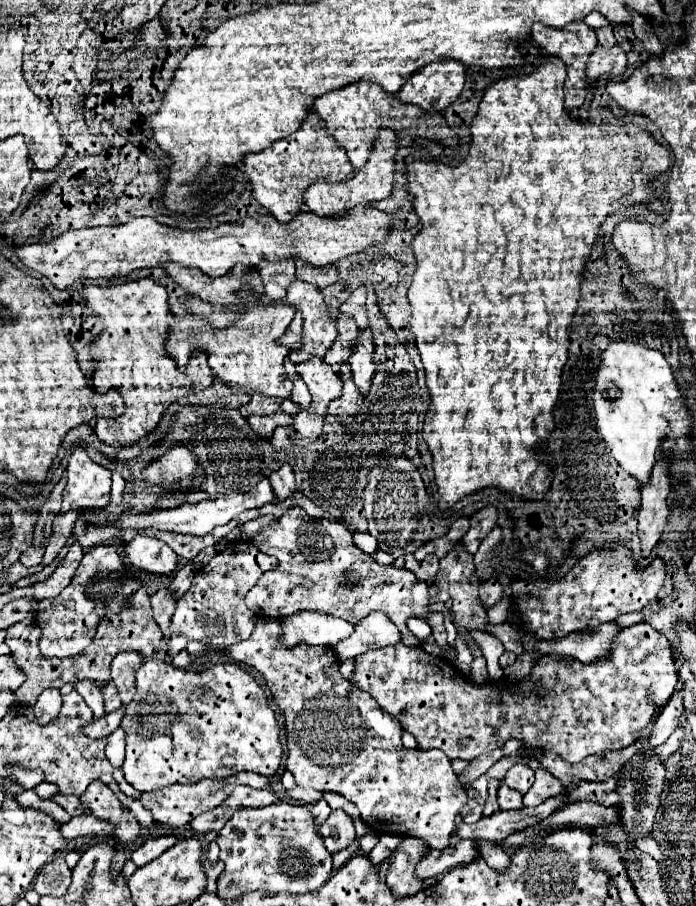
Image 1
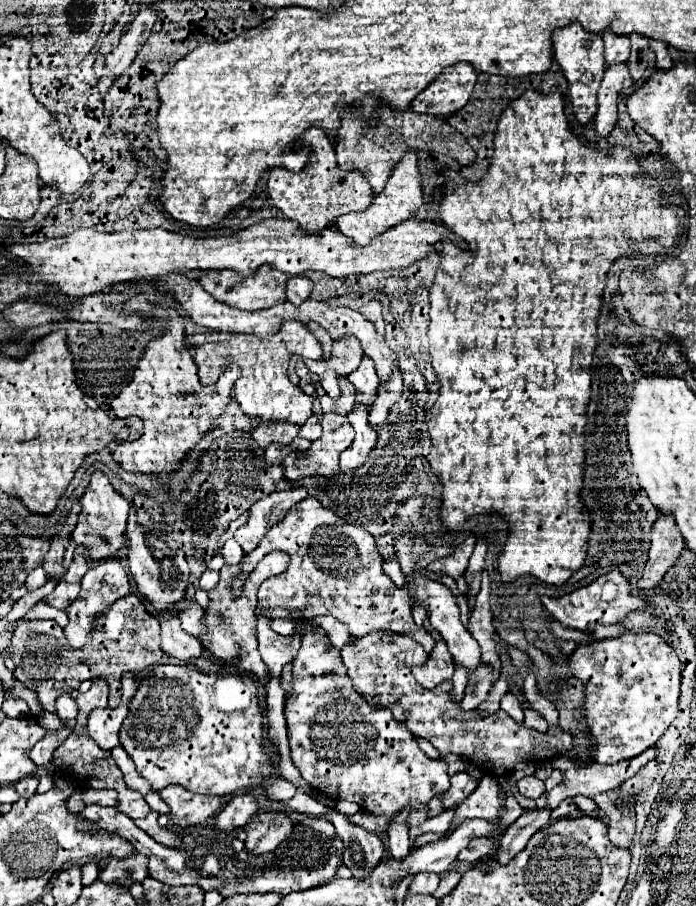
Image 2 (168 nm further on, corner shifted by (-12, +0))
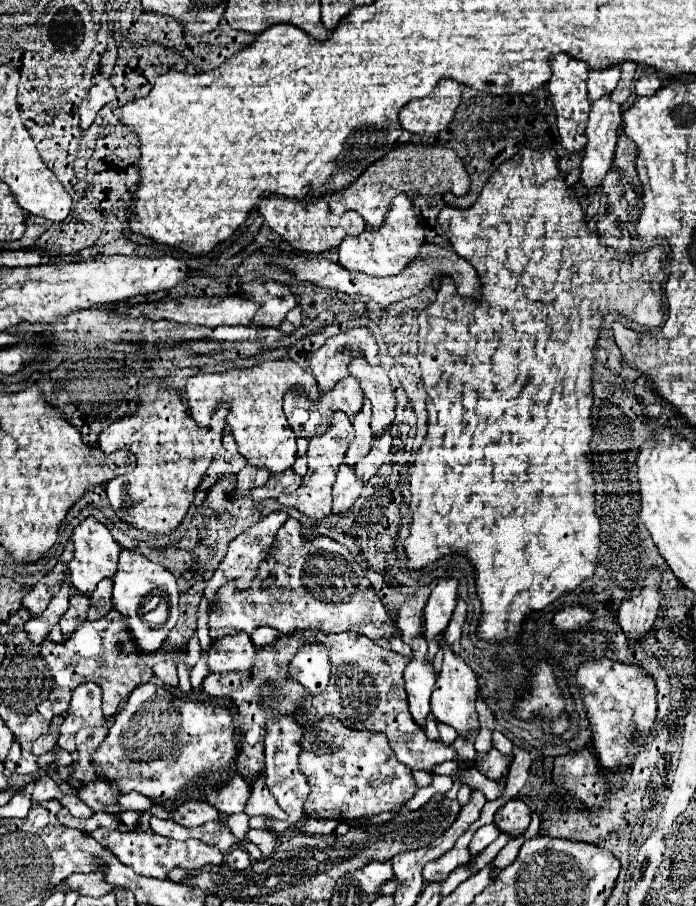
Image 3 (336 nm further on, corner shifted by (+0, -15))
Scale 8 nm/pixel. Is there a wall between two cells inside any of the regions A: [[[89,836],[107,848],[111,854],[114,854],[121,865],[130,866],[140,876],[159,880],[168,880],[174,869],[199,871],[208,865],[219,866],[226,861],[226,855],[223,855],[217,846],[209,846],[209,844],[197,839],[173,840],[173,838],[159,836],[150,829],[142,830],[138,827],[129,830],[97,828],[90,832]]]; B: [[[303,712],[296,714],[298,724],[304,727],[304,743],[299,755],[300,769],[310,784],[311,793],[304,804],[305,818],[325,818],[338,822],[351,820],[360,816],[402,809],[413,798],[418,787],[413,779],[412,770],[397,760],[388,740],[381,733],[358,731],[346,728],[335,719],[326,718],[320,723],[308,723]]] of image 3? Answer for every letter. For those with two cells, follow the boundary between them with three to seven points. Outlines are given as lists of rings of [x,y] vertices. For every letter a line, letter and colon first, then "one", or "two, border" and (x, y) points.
A: one
B: one

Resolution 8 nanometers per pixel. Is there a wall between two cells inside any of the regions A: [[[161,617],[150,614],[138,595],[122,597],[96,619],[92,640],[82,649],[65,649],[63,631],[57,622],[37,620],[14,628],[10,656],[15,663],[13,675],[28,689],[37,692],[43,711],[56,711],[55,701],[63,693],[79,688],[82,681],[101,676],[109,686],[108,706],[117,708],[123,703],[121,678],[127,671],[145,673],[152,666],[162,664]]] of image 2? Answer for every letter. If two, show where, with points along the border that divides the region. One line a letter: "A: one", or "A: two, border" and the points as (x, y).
A: one

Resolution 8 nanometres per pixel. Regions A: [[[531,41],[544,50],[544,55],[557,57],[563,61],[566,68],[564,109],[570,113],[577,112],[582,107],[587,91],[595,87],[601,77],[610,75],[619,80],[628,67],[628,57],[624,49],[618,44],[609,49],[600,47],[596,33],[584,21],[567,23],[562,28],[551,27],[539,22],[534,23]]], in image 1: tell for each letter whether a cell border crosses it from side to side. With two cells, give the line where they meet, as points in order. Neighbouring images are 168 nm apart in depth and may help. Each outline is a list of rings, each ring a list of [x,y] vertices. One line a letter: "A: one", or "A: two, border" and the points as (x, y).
A: two, border (597, 43), (585, 65), (585, 80), (589, 87)

